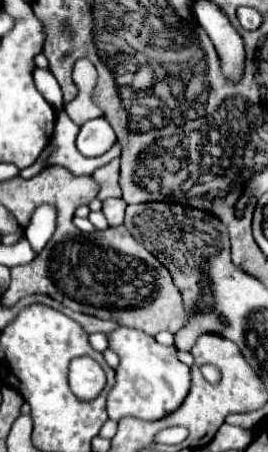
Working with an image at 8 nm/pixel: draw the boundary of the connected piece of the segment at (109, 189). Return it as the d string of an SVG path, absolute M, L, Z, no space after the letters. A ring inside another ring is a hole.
M119 158L111 160L109 164L105 164L103 168L95 170L93 172L93 178L99 182L101 186L101 192L99 192L99 200L106 200L113 198L115 194L121 194L121 188L119 188ZM109 164L113 170L109 170Z

